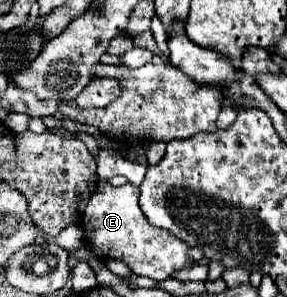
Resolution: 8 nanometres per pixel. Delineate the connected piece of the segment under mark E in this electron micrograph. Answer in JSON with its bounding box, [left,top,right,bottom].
[82,183,196,281]

